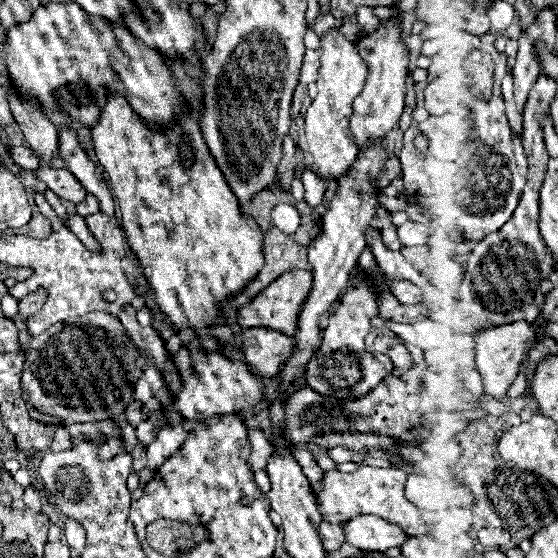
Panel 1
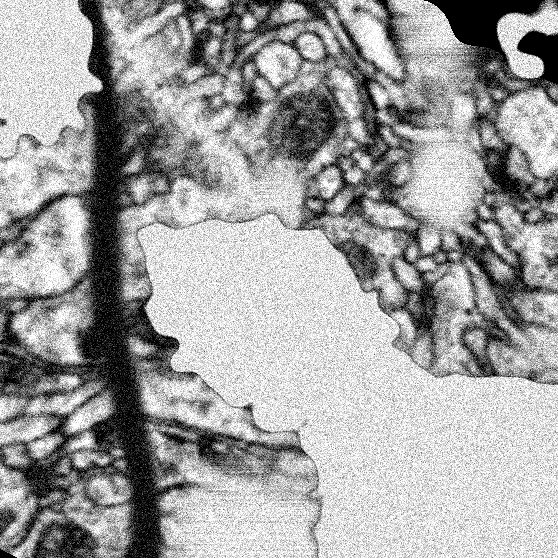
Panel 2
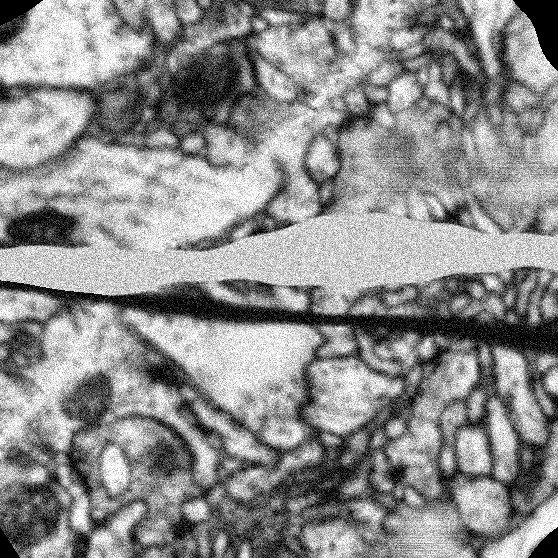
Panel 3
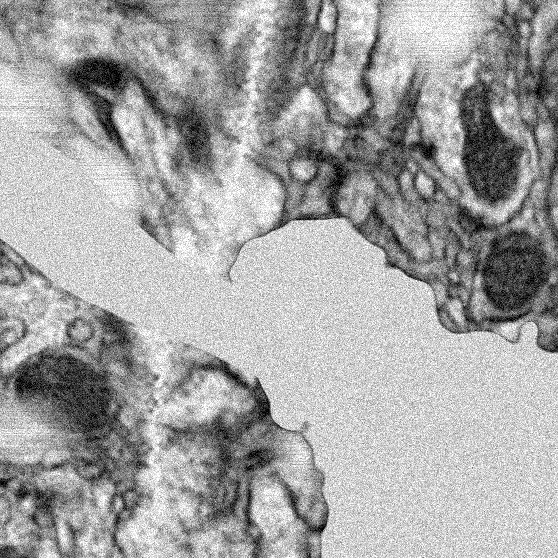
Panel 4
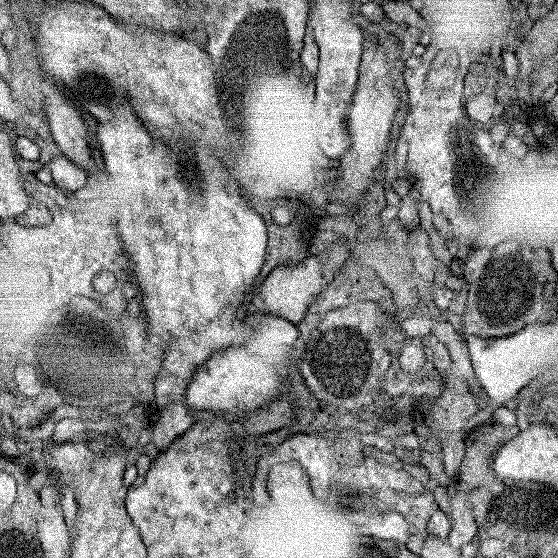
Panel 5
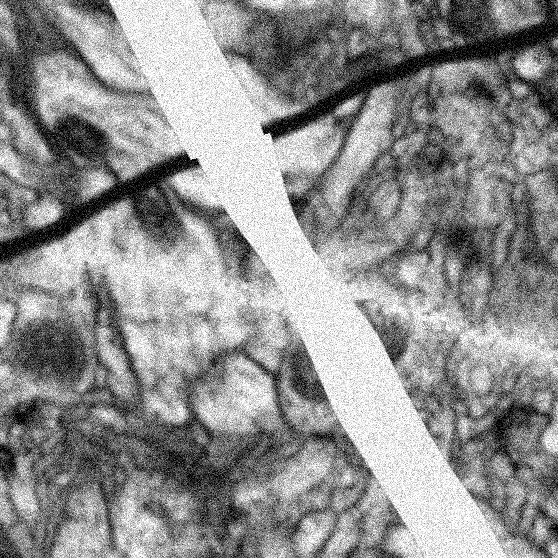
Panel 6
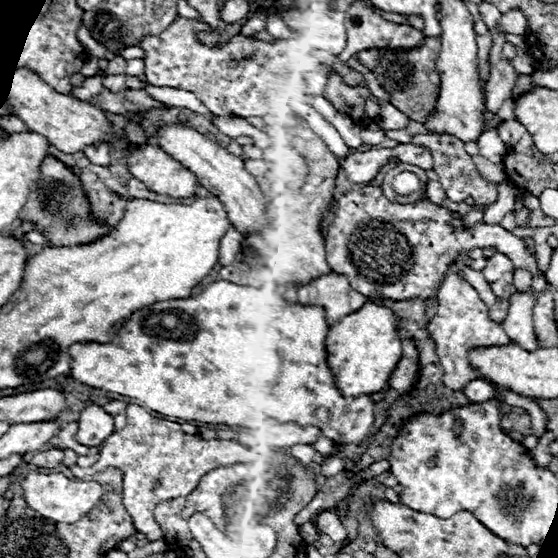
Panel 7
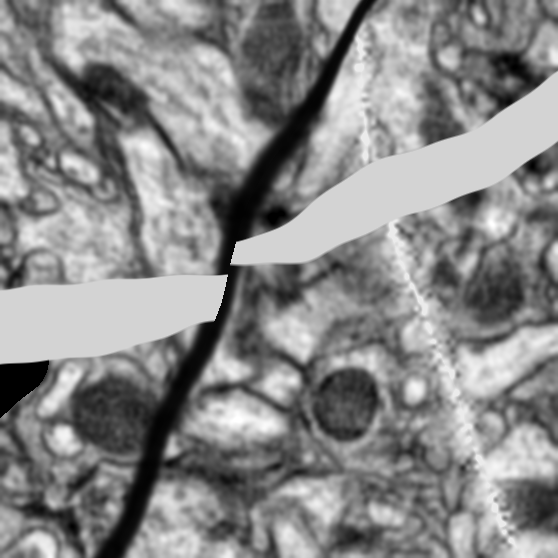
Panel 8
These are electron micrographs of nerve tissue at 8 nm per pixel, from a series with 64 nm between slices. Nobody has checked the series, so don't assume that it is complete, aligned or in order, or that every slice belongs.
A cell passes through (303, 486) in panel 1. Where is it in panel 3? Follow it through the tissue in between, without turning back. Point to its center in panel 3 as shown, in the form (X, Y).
(485, 507)

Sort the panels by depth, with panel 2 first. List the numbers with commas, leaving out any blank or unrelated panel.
2, 3, 6, 7, 8, 5, 4, 1

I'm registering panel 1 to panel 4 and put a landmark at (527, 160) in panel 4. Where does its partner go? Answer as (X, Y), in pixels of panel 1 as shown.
(517, 173)

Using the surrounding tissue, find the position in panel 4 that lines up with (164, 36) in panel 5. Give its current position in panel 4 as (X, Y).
(175, 26)

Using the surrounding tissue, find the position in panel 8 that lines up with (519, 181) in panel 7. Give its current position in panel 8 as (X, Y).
(467, 480)

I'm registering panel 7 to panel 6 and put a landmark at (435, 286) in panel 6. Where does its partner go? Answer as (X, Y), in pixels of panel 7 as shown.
(381, 159)

